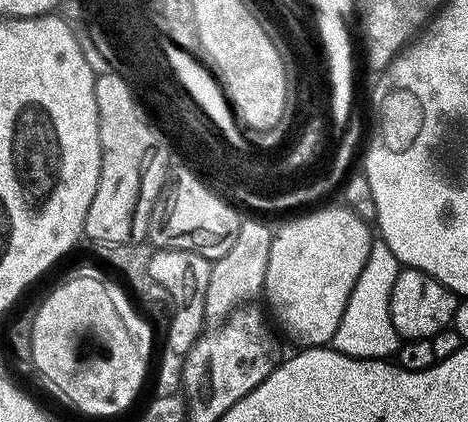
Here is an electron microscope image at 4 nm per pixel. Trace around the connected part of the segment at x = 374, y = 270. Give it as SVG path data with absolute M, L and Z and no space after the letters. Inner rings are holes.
M382 240L376 241L371 247L365 268L361 268L361 276L357 276L357 284L353 284L353 292L349 296L349 304L345 304L341 324L331 337L330 345L334 349L354 358L387 360L398 355L401 339L389 316L389 296L393 296L393 284L400 269L401 264L391 249Z

